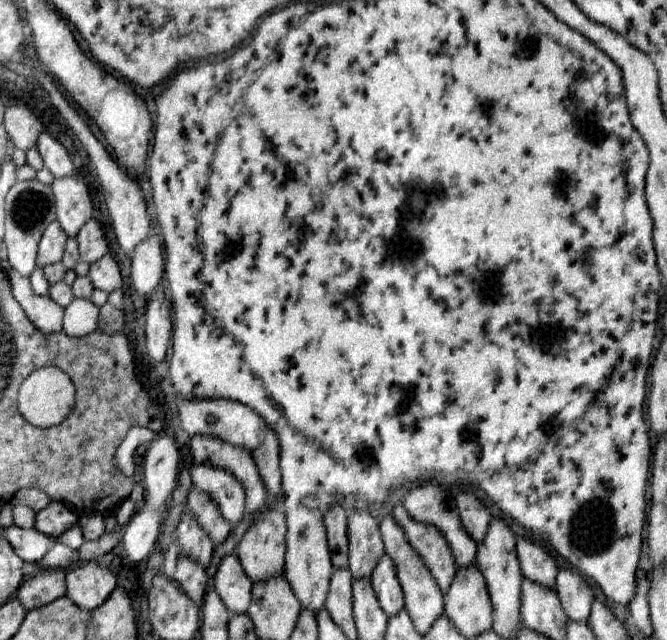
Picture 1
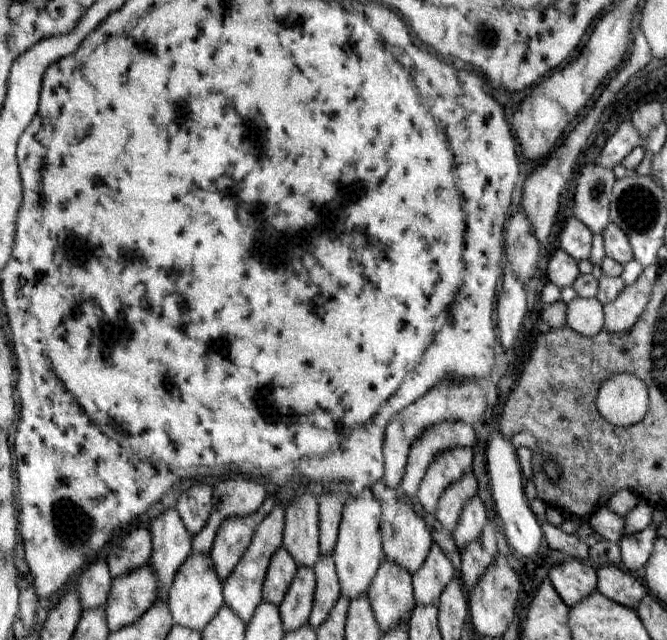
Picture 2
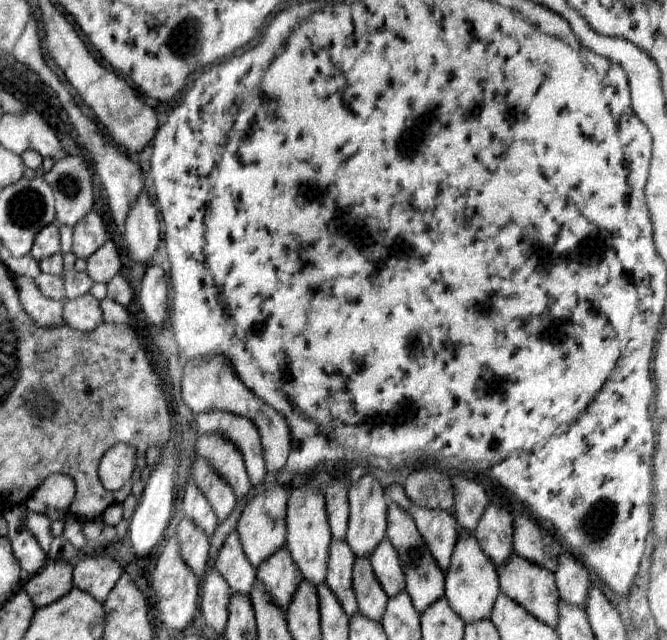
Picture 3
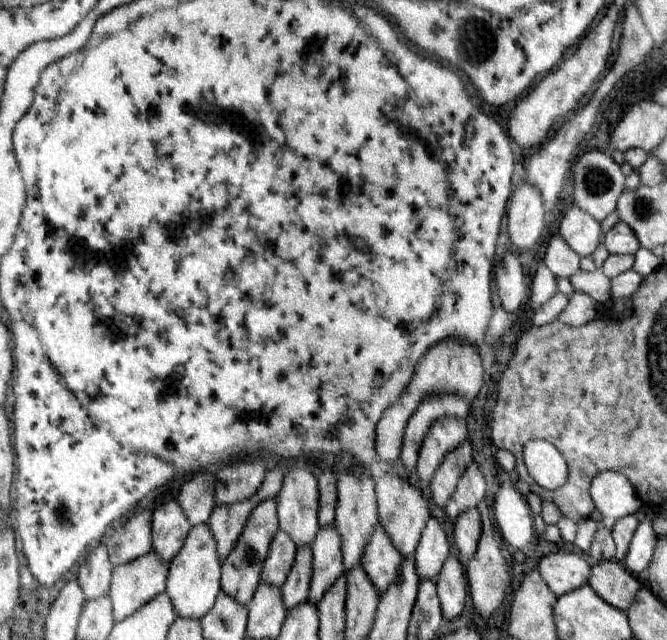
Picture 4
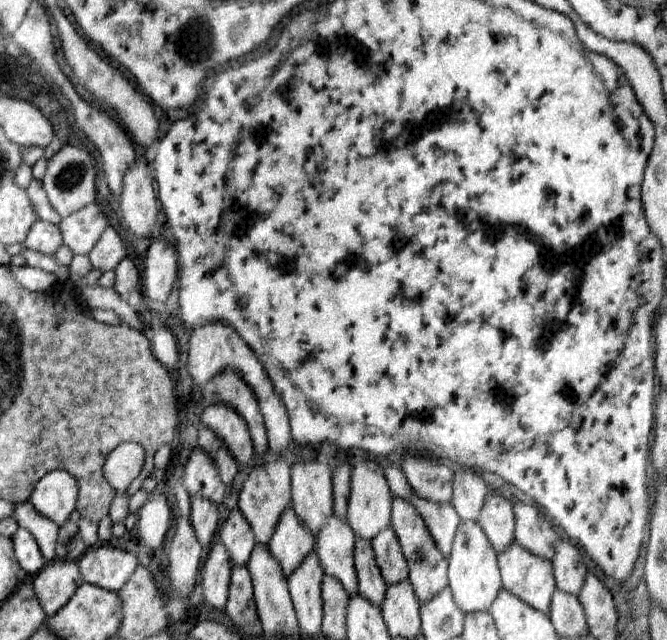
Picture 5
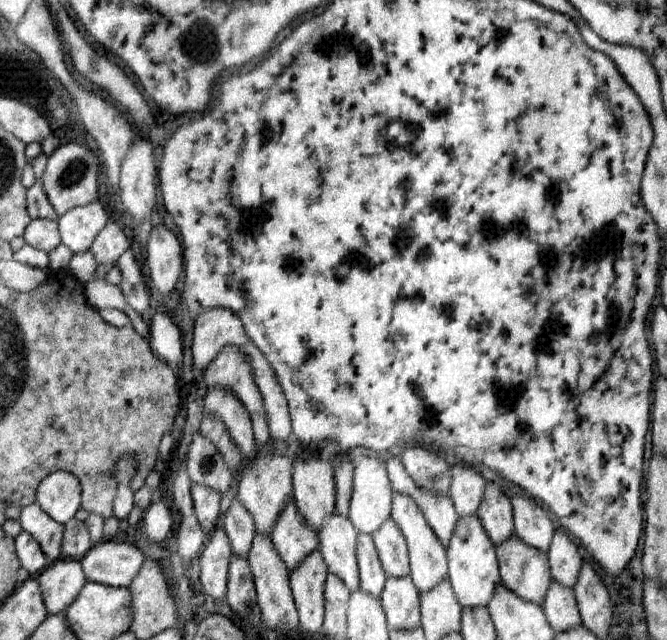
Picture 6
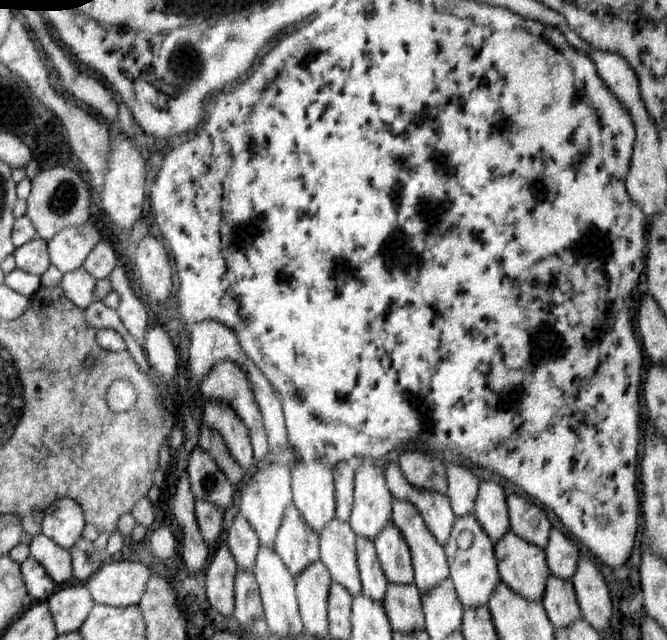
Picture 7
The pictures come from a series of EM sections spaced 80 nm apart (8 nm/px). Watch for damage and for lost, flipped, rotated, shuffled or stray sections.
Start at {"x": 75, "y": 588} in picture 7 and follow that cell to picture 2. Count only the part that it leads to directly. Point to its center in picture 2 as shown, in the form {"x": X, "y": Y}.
{"x": 616, "y": 584}

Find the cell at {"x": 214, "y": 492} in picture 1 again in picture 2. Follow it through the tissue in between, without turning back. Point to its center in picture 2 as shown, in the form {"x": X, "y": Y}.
{"x": 450, "y": 466}

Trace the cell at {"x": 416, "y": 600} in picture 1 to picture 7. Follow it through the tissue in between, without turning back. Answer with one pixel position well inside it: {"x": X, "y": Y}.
{"x": 431, "y": 566}

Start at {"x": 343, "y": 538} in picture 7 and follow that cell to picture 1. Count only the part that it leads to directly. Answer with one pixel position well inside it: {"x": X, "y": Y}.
{"x": 339, "y": 606}

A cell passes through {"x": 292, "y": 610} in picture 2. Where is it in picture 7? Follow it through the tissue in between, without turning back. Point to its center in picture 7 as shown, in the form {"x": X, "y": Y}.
{"x": 373, "y": 582}

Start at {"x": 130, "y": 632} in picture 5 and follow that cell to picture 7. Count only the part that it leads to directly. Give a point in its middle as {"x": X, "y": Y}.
{"x": 166, "y": 629}

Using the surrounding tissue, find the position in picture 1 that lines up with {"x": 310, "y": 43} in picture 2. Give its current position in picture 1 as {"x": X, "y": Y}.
{"x": 356, "y": 43}

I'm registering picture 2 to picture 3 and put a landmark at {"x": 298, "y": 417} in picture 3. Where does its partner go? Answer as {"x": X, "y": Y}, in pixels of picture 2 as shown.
{"x": 368, "y": 417}

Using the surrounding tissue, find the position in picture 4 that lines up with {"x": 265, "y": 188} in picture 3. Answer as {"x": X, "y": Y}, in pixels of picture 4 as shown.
{"x": 401, "y": 188}

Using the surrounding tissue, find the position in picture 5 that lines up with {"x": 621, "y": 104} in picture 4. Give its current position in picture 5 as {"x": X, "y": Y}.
{"x": 45, "y": 104}

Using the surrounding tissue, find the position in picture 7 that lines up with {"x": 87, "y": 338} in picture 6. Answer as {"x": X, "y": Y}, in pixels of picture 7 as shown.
{"x": 80, "y": 362}

